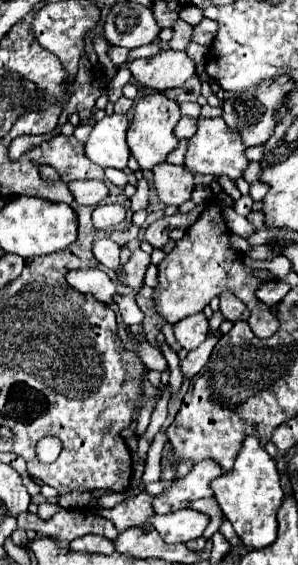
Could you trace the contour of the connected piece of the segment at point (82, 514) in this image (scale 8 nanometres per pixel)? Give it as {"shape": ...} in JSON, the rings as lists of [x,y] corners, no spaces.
{"shape":[[[86,508],[60,510],[48,522],[40,520],[32,512],[24,512],[18,516],[18,528],[34,530],[34,532],[38,532],[42,536],[50,536],[52,540],[58,540],[58,542],[70,542],[70,540],[86,534],[101,535],[113,541],[118,535],[110,520],[104,520]]]}

